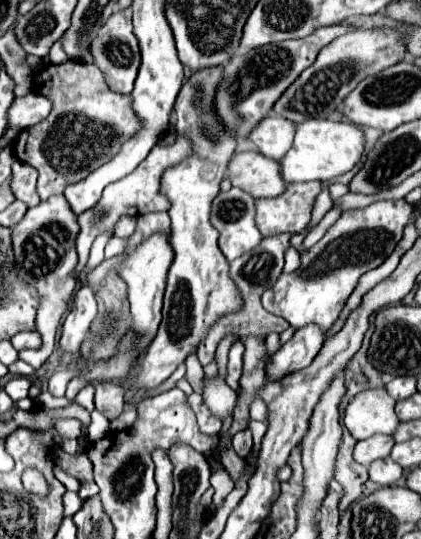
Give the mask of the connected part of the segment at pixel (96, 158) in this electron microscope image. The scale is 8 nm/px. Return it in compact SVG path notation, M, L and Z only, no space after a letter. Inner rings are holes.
M67 60L65 64L57 66L49 64L37 74L37 92L51 98L53 110L43 122L37 124L37 128L33 128L33 132L27 132L25 146L19 150L19 158L39 172L37 192L41 200L47 200L49 196L63 194L65 186L83 180L101 164L109 162L109 158L113 158L113 154L121 150L123 142L127 142L133 134L137 134L137 116L133 114L131 108L133 98L129 94L117 94L109 90L101 70L95 64L81 64L75 60Z

